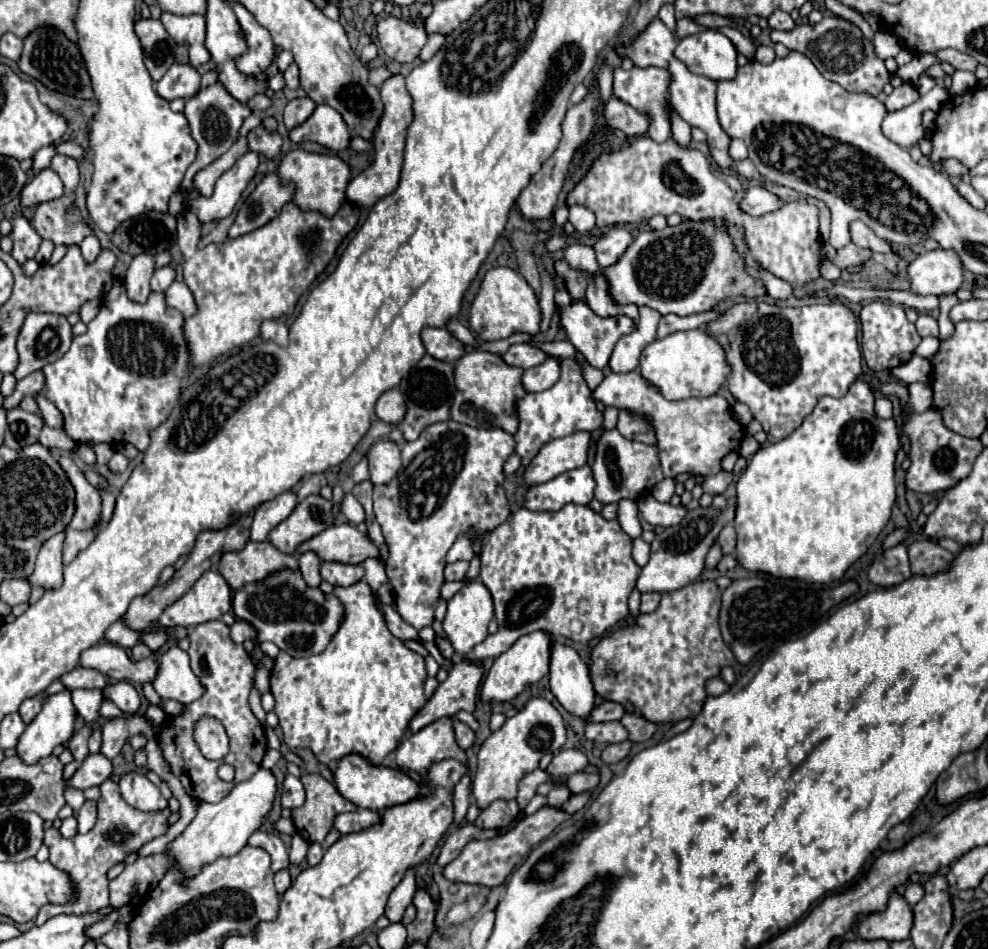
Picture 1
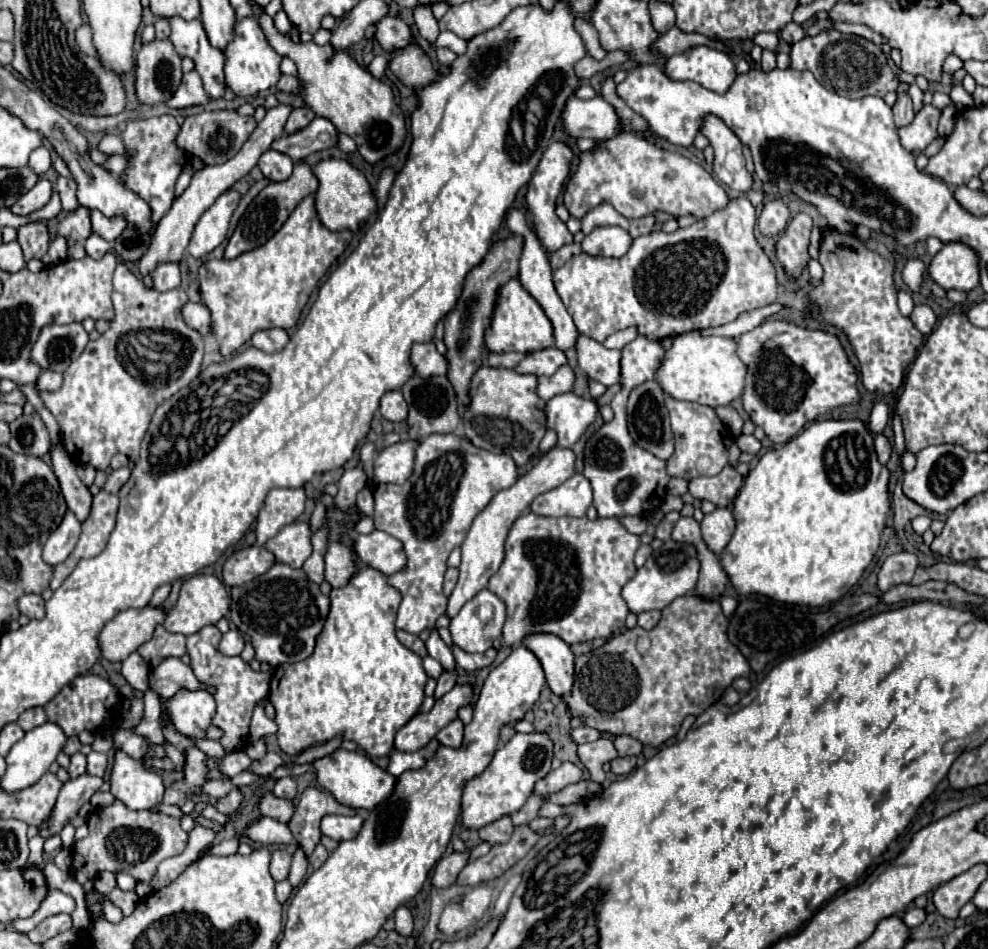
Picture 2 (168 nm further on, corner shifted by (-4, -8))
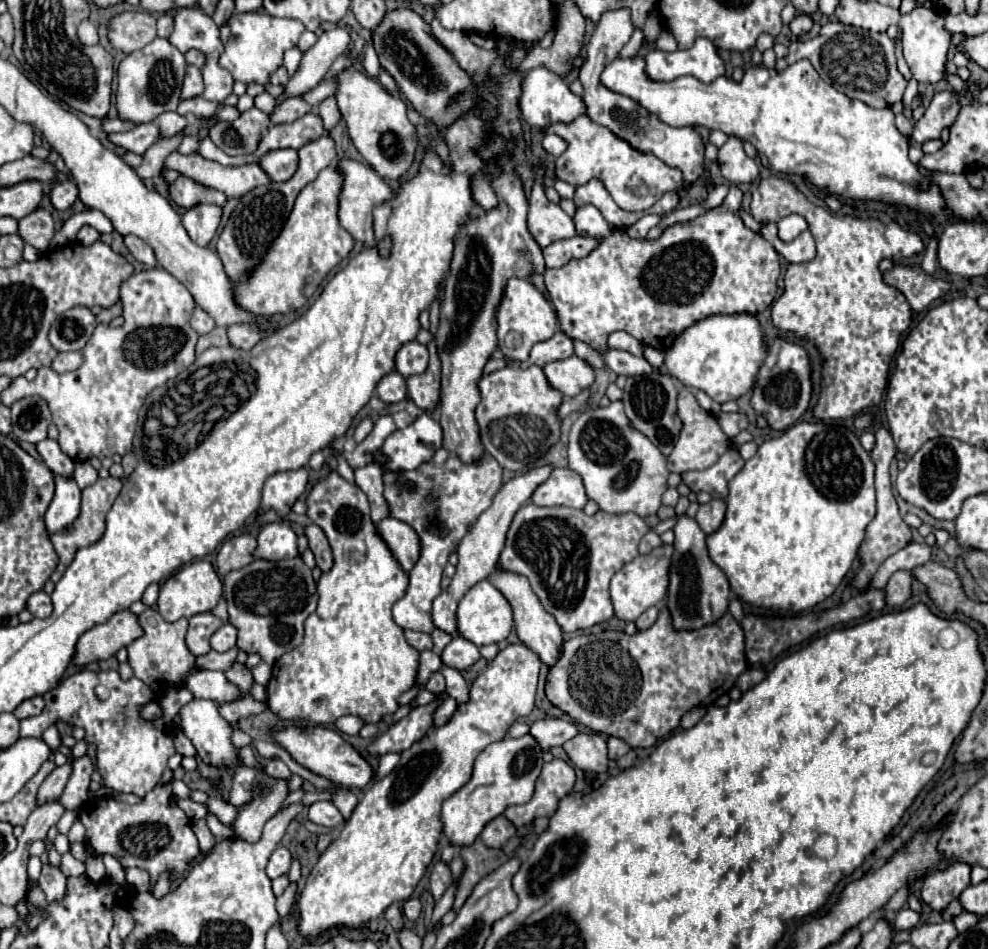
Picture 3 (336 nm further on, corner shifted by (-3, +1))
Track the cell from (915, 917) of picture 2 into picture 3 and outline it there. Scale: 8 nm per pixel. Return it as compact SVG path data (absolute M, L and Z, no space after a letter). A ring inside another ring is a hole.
M903 907L903 909L897 913L893 927L895 927L897 931L901 931L901 929L911 931L917 923L919 923L919 913L913 911L913 909L909 909L909 907Z

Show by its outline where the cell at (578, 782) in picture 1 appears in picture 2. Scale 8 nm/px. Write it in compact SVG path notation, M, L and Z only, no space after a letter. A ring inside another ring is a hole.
M598 738L596 742L588 742L578 746L578 760L588 768L590 778L598 784L604 782L604 762L610 762L618 756L610 738Z

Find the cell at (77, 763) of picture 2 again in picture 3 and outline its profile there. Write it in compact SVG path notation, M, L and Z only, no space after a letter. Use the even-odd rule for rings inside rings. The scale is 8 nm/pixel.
M59 747L59 751L67 757L67 763L61 767L55 767L55 771L45 779L45 783L39 787L37 793L37 803L45 803L51 799L61 797L69 777L71 777L71 769L73 769L73 757L71 757L71 749L69 747Z

